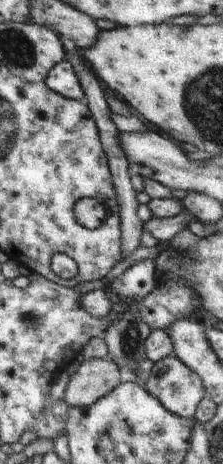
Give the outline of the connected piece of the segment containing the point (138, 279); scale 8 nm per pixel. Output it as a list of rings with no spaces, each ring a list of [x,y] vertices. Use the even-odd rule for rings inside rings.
[[[141,260],[121,272],[117,278],[107,280],[107,290],[119,298],[135,298],[137,302],[145,298],[155,286],[155,262]]]

